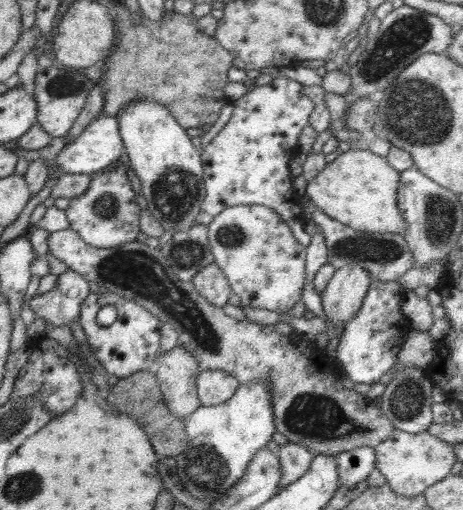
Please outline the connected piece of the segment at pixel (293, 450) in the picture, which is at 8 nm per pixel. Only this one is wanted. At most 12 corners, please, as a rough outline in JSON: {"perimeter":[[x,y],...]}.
{"perimeter":[[288,443],[278,451],[280,489],[307,472],[313,460],[306,446]]}

